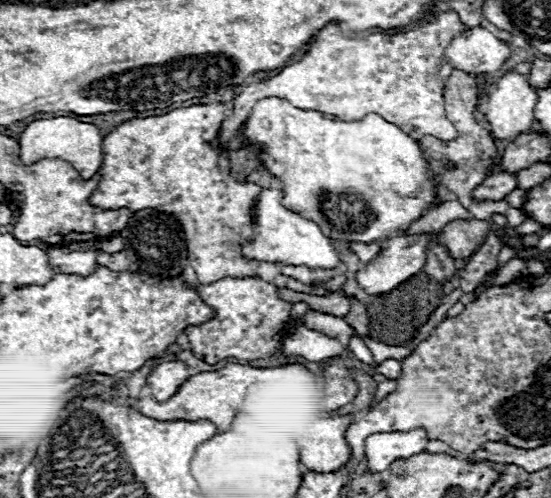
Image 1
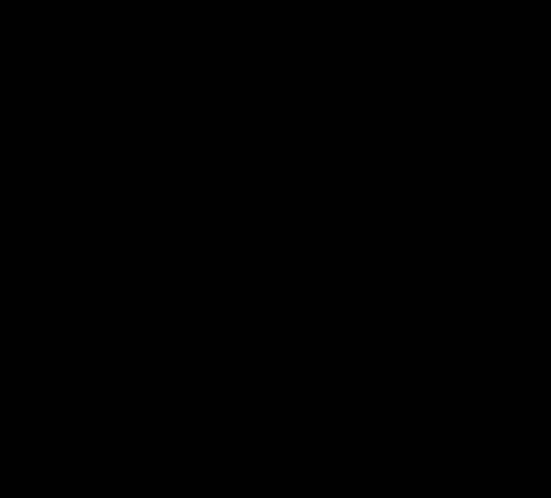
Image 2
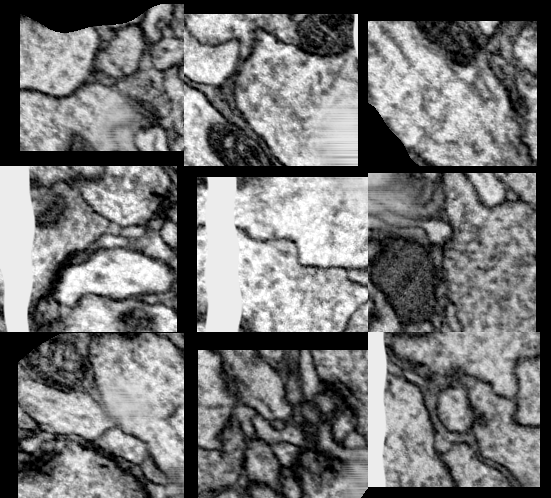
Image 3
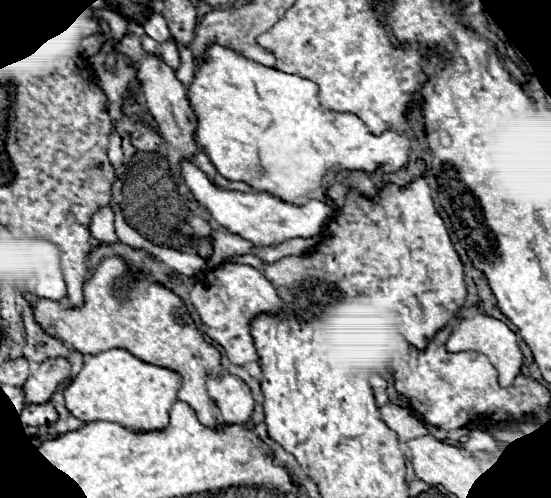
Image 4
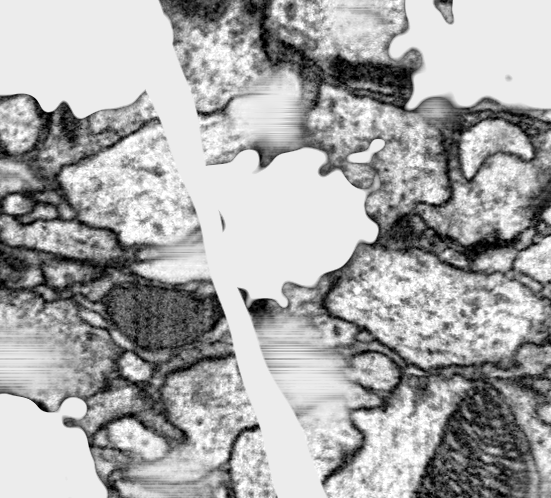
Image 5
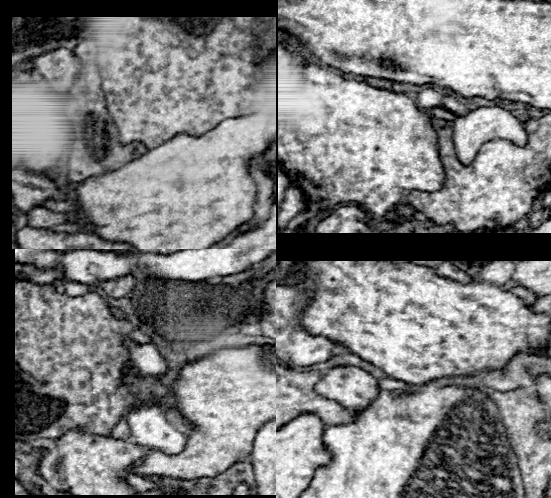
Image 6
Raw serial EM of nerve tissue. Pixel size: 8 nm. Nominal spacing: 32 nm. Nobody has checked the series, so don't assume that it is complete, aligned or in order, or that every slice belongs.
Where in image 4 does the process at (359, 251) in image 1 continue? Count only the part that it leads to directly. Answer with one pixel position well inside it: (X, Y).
(201, 161)

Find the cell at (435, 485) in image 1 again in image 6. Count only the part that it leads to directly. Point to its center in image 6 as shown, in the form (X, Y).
(92, 467)

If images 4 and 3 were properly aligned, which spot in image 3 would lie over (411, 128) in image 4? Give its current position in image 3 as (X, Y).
(514, 88)

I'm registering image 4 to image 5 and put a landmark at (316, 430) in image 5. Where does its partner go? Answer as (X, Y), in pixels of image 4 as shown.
(142, 381)

